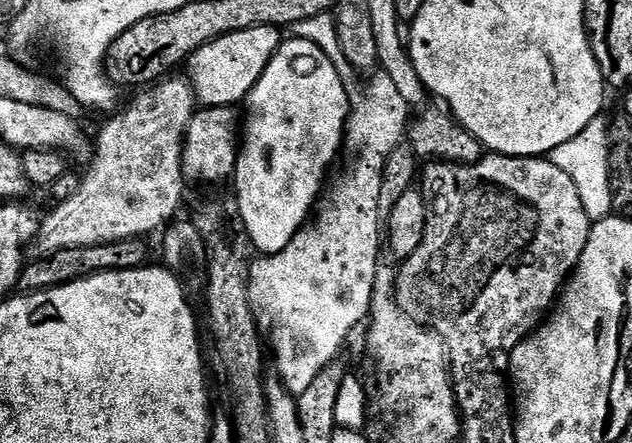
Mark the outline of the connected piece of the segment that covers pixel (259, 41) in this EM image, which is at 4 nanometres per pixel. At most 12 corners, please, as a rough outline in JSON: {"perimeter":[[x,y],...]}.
{"perimeter":[[240,29],[196,49],[185,78],[203,108],[233,108],[283,42]]}

